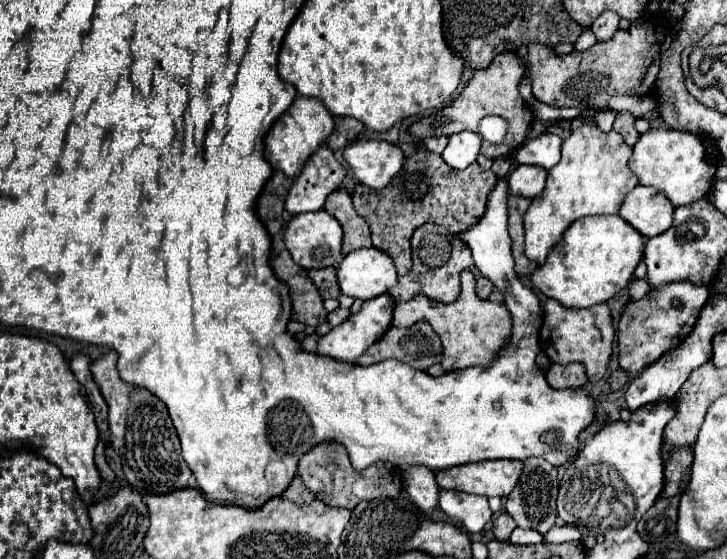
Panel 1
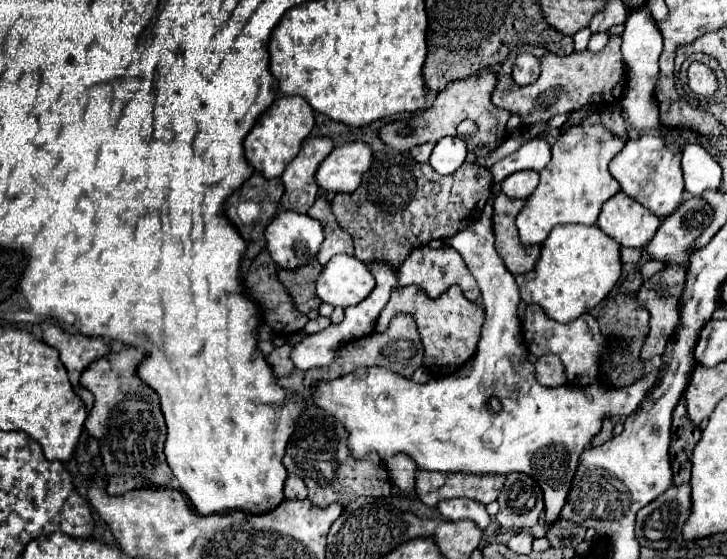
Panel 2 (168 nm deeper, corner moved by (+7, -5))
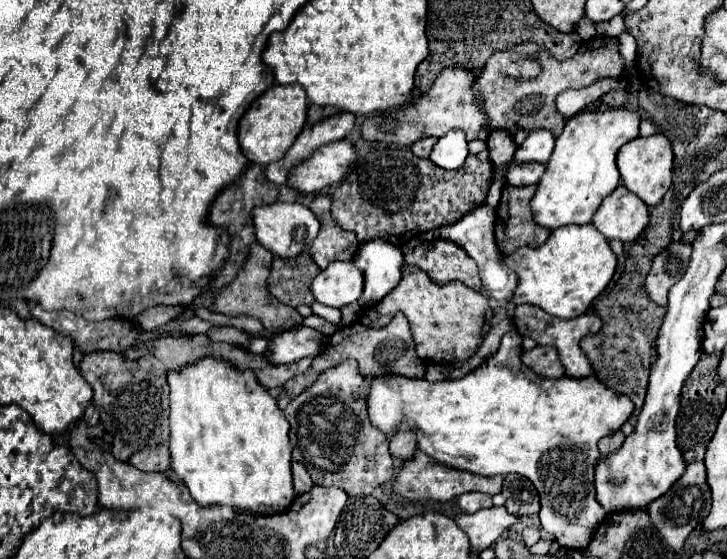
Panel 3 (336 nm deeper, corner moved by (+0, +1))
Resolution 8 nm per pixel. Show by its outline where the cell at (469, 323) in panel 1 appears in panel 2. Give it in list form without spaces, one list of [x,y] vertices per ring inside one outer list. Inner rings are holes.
[[[418,286],[394,288],[390,302],[386,304],[386,310],[380,314],[376,322],[376,330],[384,332],[388,328],[388,322],[400,312],[408,312],[416,320],[424,344],[424,366],[428,368],[432,378],[448,376],[472,358],[472,354],[476,352],[476,344],[480,340],[480,328],[486,318],[482,308],[464,298],[460,286],[452,286],[446,294],[442,294],[436,300],[428,298],[424,290],[420,290]]]

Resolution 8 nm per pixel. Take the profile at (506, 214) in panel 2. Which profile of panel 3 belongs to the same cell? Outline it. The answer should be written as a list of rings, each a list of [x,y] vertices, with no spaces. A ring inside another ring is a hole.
[[[505,186],[503,188],[503,194],[501,194],[501,204],[497,208],[497,222],[501,226],[495,226],[495,240],[497,240],[497,246],[503,254],[511,254],[515,248],[519,246],[531,246],[531,248],[537,248],[541,246],[547,238],[549,238],[549,228],[543,228],[539,226],[535,220],[533,220],[533,212],[531,212],[531,198],[535,194],[535,186],[521,186],[521,188],[515,188],[515,186]]]

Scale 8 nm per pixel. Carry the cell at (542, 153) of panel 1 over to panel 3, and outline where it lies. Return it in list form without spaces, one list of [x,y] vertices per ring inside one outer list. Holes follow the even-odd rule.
[[[545,128],[533,130],[525,138],[525,142],[521,146],[517,146],[515,160],[517,162],[541,162],[541,164],[545,164],[553,152],[553,146],[555,146],[555,138],[549,130],[545,130]]]

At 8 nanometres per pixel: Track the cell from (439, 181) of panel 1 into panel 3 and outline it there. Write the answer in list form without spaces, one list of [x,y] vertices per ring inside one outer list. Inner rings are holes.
[[[361,118],[357,120],[355,128],[345,136],[355,146],[357,158],[351,162],[345,180],[335,188],[333,204],[331,204],[333,220],[345,230],[353,230],[359,242],[381,238],[395,246],[403,246],[411,238],[419,236],[421,232],[455,224],[469,210],[483,204],[487,196],[487,186],[491,186],[491,162],[481,162],[477,160],[477,156],[469,154],[461,168],[443,170],[435,166],[431,160],[417,158],[407,146],[401,148],[401,146],[391,146],[391,144],[365,142],[359,136],[359,128],[361,128]]]

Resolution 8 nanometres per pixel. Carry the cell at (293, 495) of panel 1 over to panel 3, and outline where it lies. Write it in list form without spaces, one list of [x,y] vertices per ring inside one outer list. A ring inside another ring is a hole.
[[[293,462],[291,468],[293,468],[293,486],[295,486],[295,492],[297,494],[309,492],[313,488],[313,480],[311,480],[307,468],[301,462]]]

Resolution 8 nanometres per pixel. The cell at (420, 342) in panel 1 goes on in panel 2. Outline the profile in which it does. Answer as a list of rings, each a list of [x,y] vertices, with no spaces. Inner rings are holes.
[[[398,314],[390,322],[390,328],[386,332],[382,332],[382,334],[374,332],[374,334],[364,336],[360,340],[348,342],[340,348],[336,360],[330,366],[308,370],[306,378],[304,378],[304,386],[310,388],[318,380],[324,380],[324,378],[334,380],[334,378],[340,378],[356,368],[368,368],[368,366],[384,366],[384,368],[390,368],[402,376],[412,376],[422,366],[422,358],[424,358],[424,346],[422,346],[422,338],[420,338],[420,332],[418,332],[414,318],[410,314]]]

